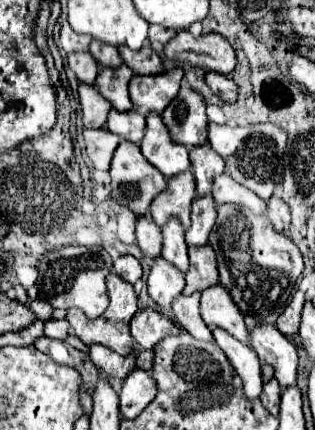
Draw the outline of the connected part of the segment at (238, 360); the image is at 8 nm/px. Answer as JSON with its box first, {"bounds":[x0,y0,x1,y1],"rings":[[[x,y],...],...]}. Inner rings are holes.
{"bounds":[211,326,263,400],"rings":[[[213,326],[211,332],[213,332],[213,338],[215,338],[217,346],[227,354],[227,358],[233,364],[235,372],[243,378],[243,386],[245,386],[247,398],[249,400],[257,398],[261,394],[261,388],[263,388],[263,382],[261,382],[261,364],[259,364],[257,352],[251,346],[247,346],[247,344],[239,342],[237,338],[233,338],[223,328]]]}

